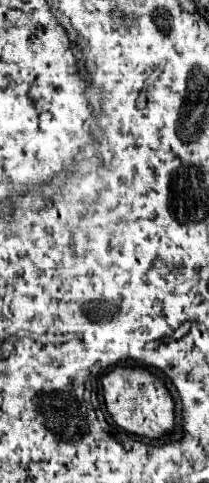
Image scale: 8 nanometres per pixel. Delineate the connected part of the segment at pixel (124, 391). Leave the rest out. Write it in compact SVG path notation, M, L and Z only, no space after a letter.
M116 366L102 378L104 402L112 420L126 432L158 440L174 430L174 400L162 378L142 366Z

